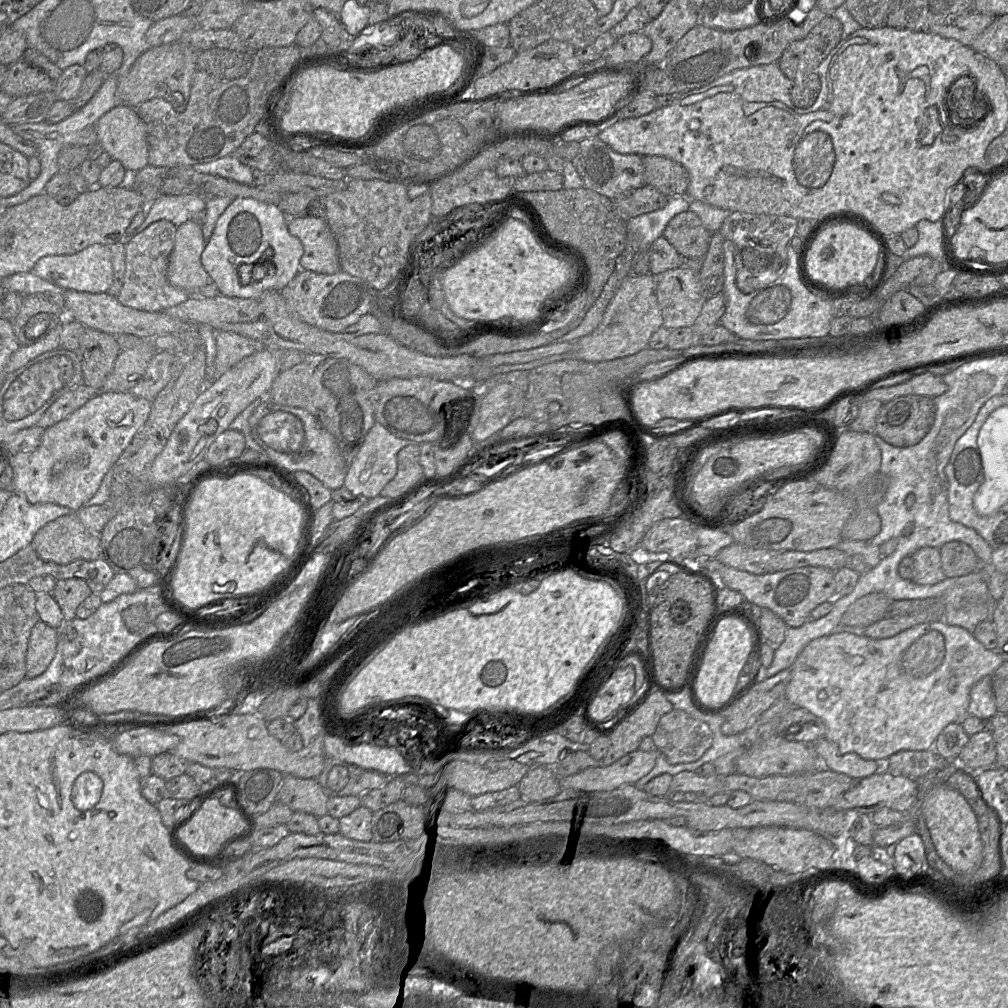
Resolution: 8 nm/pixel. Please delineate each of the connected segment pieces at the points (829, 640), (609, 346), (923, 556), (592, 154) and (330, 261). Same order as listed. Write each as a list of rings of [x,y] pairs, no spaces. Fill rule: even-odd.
[[[944,621],[928,622],[911,627],[891,638],[873,639],[863,633],[842,632],[812,640],[798,655],[791,667],[791,679],[785,697],[793,707],[805,708],[825,724],[825,736],[834,742],[842,753],[856,753],[864,759],[885,759],[900,751],[932,750],[937,737],[949,724],[959,722],[968,715],[972,686],[985,676],[992,675],[1002,665],[1003,659],[995,651],[985,648],[973,633]]]
[[[631,273],[623,280],[615,295],[609,302],[598,327],[591,334],[586,335],[579,340],[569,341],[574,343],[573,358],[571,359],[600,362],[633,355],[648,347],[648,342],[651,336],[661,326],[663,326],[663,318],[655,293],[654,276],[652,274],[636,275]]]
[[[923,547],[915,551],[911,557],[914,560],[914,576],[912,582],[918,585],[935,585],[946,576],[942,570],[940,550],[935,547]]]
[[[598,136],[579,141],[579,152],[571,161],[581,176],[584,187],[610,199],[620,198],[628,191],[645,185],[642,157],[637,154],[618,153]]]
[[[307,214],[295,218],[287,217],[287,227],[289,233],[298,238],[304,247],[304,253],[300,259],[301,269],[327,275],[341,270],[337,242],[324,218]]]

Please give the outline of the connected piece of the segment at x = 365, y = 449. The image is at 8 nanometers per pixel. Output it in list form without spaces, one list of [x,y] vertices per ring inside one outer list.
[[[375,422],[348,468],[344,487],[355,495],[363,495],[368,499],[376,498],[397,473],[398,452],[410,443],[416,442],[398,438],[383,425]]]

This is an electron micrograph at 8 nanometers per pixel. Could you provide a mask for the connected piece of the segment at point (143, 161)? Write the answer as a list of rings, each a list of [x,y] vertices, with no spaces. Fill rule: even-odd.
[[[117,105],[104,114],[97,122],[97,142],[130,174],[148,165],[146,126],[135,108]]]

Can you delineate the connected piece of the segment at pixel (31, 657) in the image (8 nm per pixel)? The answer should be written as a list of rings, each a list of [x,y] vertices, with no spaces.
[[[38,621],[32,628],[26,655],[26,678],[43,674],[56,654],[58,632],[46,623]]]

